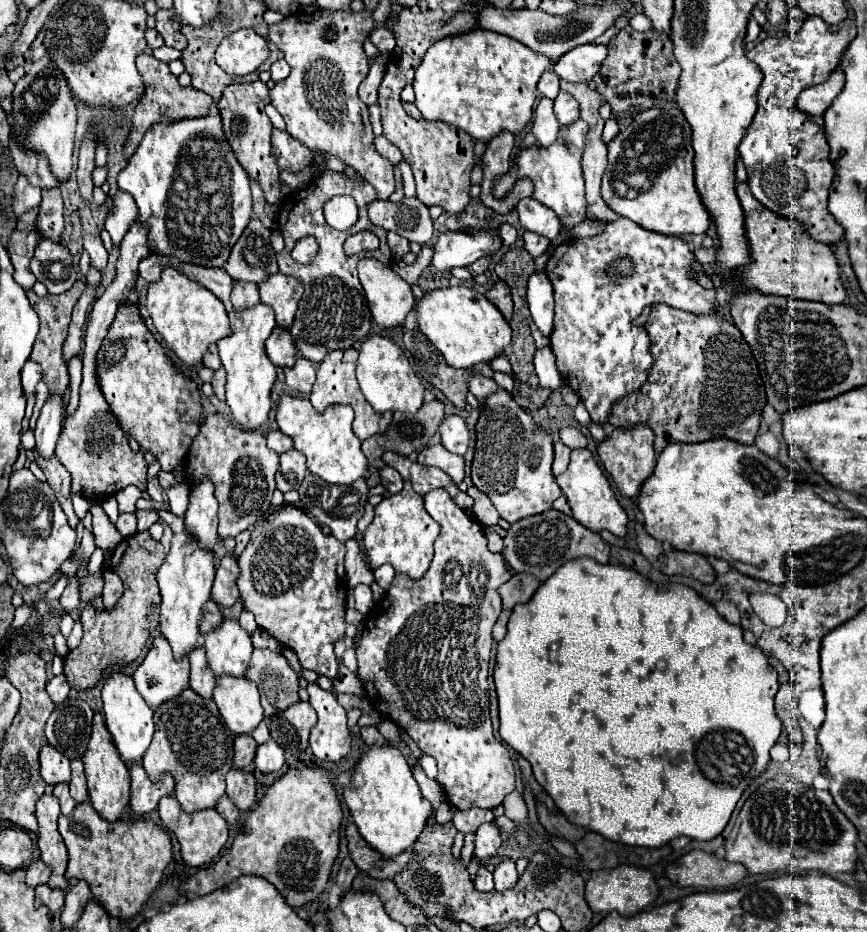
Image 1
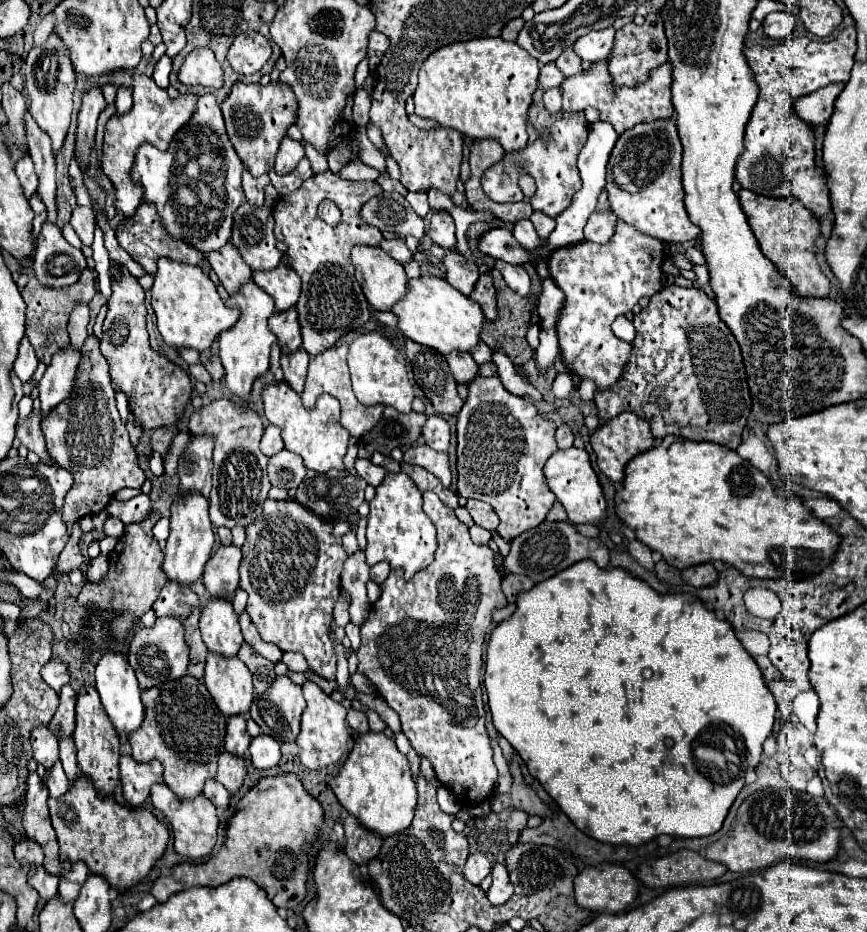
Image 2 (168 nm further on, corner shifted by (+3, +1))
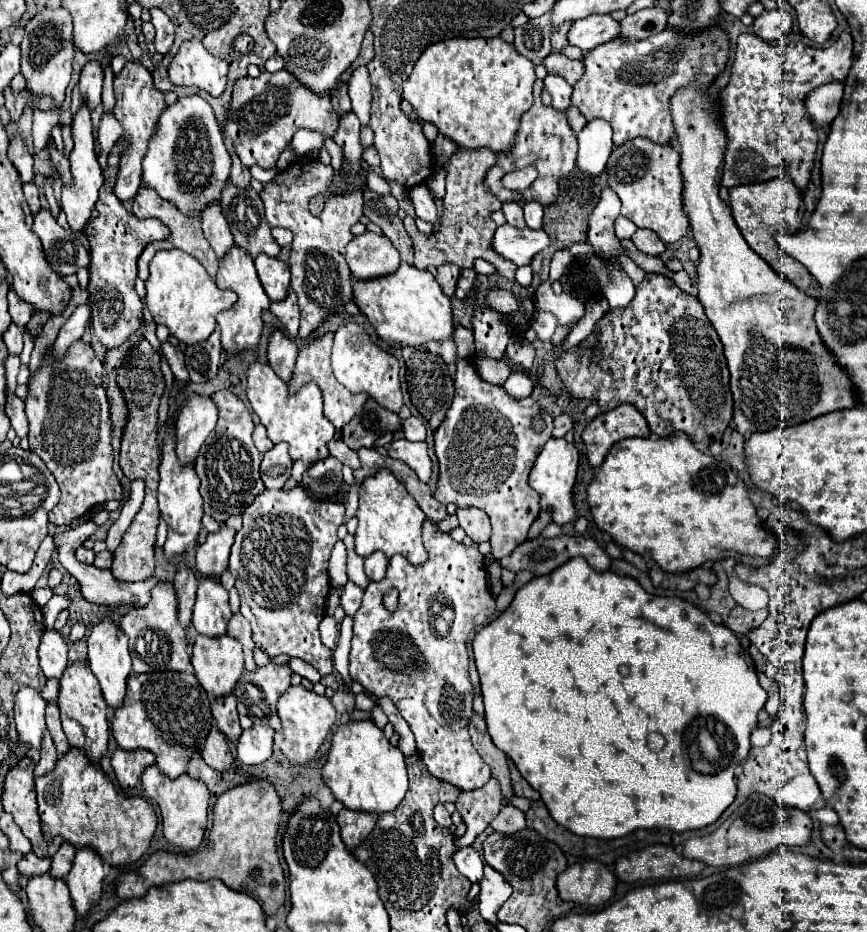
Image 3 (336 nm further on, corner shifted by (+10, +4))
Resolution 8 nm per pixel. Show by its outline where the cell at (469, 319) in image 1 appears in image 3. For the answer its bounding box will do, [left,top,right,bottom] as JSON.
[354,263,456,347]

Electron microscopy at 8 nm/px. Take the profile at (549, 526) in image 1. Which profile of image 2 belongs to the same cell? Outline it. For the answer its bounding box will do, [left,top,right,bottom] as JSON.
[503,522,609,582]

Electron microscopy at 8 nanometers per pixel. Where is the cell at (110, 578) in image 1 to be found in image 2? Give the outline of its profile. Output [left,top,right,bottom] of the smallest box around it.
[85,554,107,582]

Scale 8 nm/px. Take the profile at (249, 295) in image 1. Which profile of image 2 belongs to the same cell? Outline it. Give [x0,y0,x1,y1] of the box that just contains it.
[207,242,251,294]

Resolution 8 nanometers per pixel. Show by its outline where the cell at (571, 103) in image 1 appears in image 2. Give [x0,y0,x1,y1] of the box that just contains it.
[563,62,673,134]

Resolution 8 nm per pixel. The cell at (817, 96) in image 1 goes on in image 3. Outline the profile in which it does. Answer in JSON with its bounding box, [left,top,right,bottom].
[806,81,844,125]

